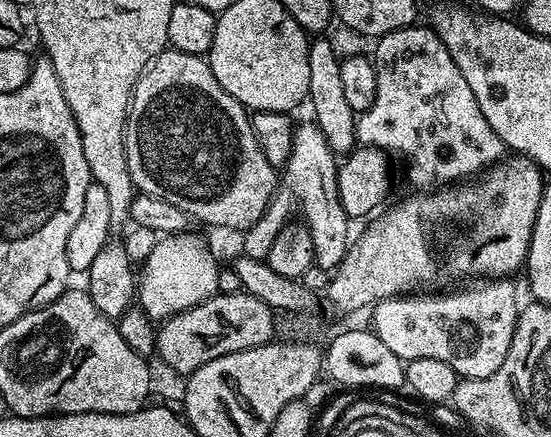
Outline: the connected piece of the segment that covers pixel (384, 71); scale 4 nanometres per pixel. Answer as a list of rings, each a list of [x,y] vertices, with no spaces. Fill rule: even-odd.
[[[419,26],[402,27],[378,36],[376,43],[379,44],[373,54],[377,97],[373,97],[373,105],[356,118],[355,137],[362,146],[377,147],[407,159],[407,179],[415,186],[412,188],[439,189],[470,180],[494,167],[504,158],[505,148],[501,137],[497,137],[489,121],[485,121],[485,113],[481,113],[481,105],[477,105],[477,97],[473,97],[469,81],[465,81],[465,73],[457,69],[457,61],[453,61],[439,34],[430,26]]]

